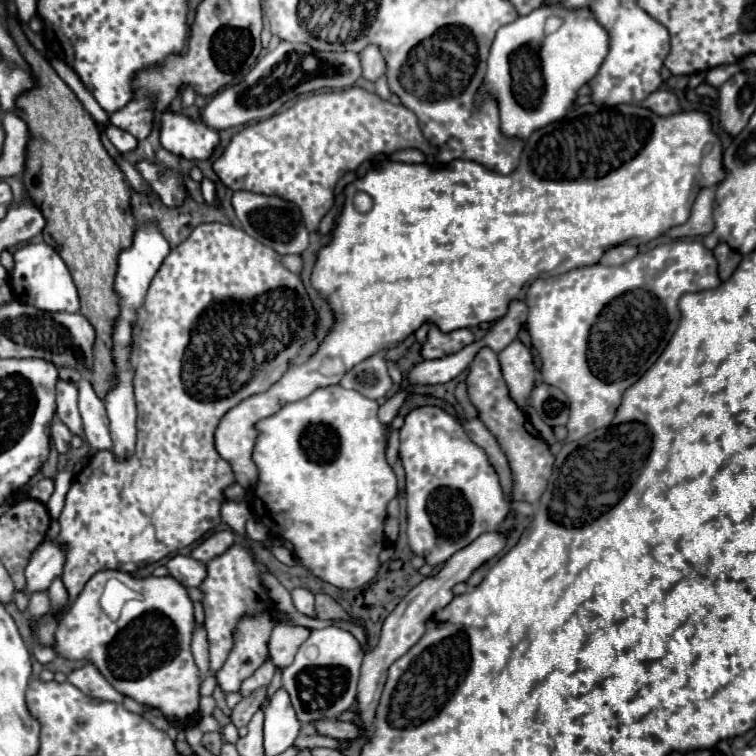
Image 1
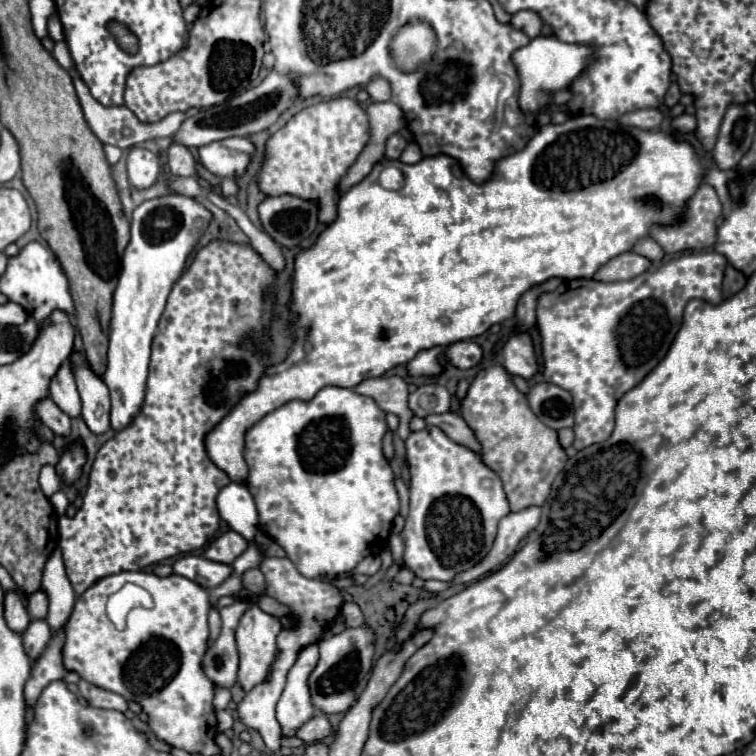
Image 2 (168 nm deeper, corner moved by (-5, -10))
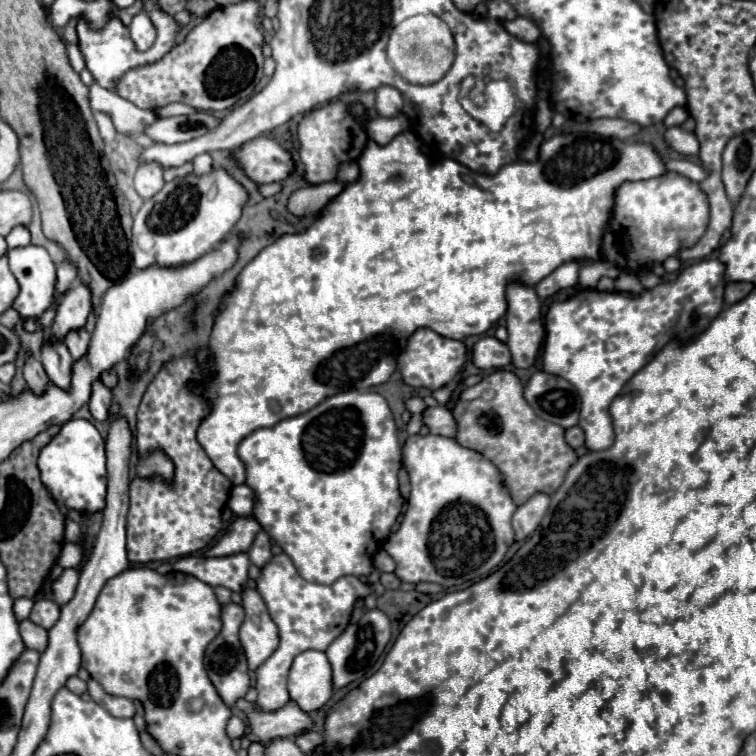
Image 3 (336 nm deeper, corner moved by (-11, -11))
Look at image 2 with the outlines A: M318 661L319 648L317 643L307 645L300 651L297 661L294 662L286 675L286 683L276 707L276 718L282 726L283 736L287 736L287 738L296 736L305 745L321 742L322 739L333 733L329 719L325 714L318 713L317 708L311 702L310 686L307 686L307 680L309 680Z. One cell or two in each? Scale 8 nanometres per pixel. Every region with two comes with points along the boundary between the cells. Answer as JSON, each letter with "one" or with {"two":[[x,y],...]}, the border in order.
{"A":{"two":[[317,713],[308,718],[294,732],[295,735]]}}

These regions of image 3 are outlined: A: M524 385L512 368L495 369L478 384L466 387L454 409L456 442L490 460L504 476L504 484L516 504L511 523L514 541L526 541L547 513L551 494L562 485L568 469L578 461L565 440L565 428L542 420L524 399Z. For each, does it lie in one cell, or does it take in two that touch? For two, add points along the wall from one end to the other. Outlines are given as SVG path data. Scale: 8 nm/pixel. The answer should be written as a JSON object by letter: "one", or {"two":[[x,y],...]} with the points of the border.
{"A":{"two":[[550,495],[542,492],[534,494],[517,507]]}}

